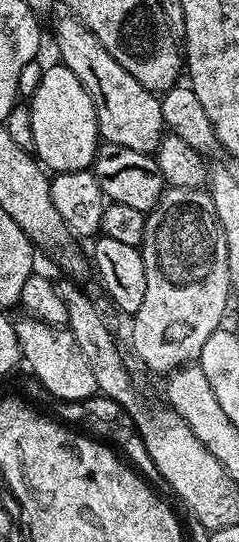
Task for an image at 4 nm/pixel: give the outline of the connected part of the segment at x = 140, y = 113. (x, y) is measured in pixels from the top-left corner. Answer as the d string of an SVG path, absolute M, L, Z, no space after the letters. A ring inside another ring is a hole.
M65 16L54 26L54 46L58 49L61 65L67 66L84 84L96 108L98 133L103 143L120 144L122 149L153 155L164 133L162 103L153 90L144 88L132 72L116 61L116 56L96 40L96 36L79 18Z

